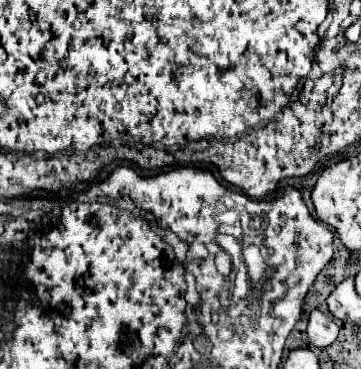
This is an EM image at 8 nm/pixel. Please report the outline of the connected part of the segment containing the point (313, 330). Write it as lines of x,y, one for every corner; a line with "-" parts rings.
317,309
311,311
309,327
307,327
307,337
311,347
315,349
329,347
337,339
337,333
339,333
339,327
329,313
321,313

